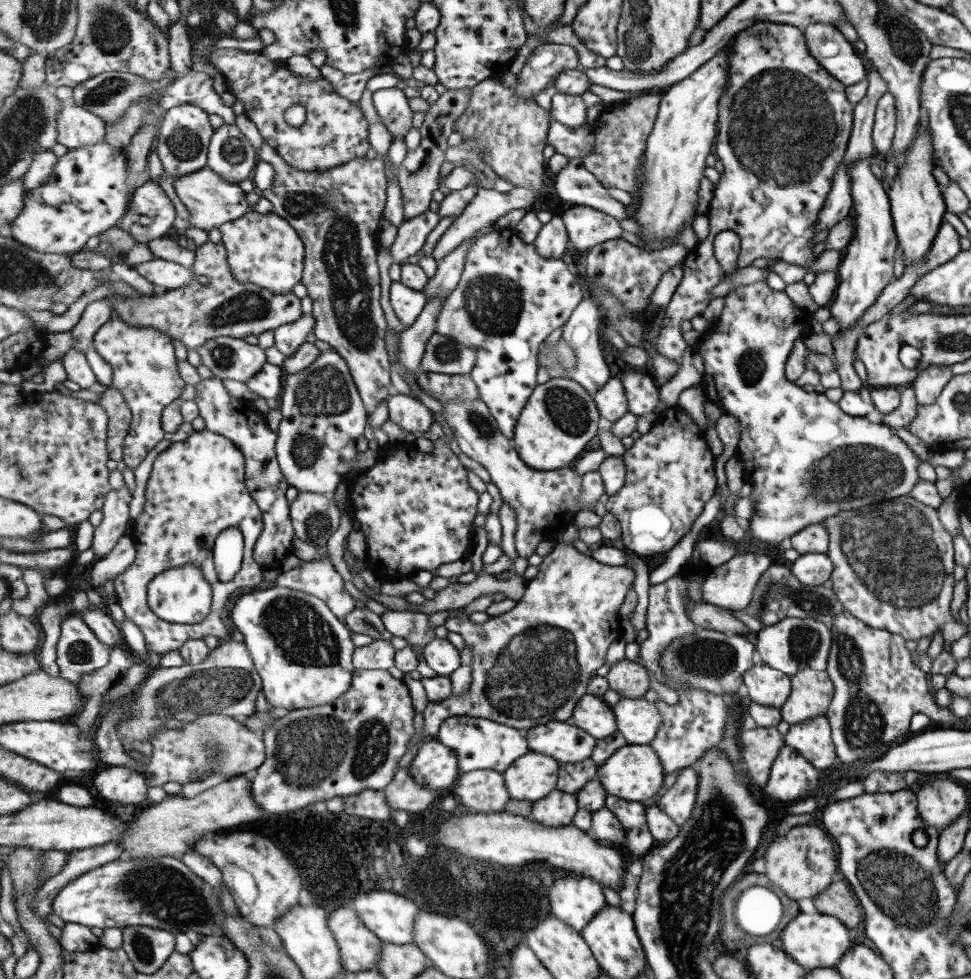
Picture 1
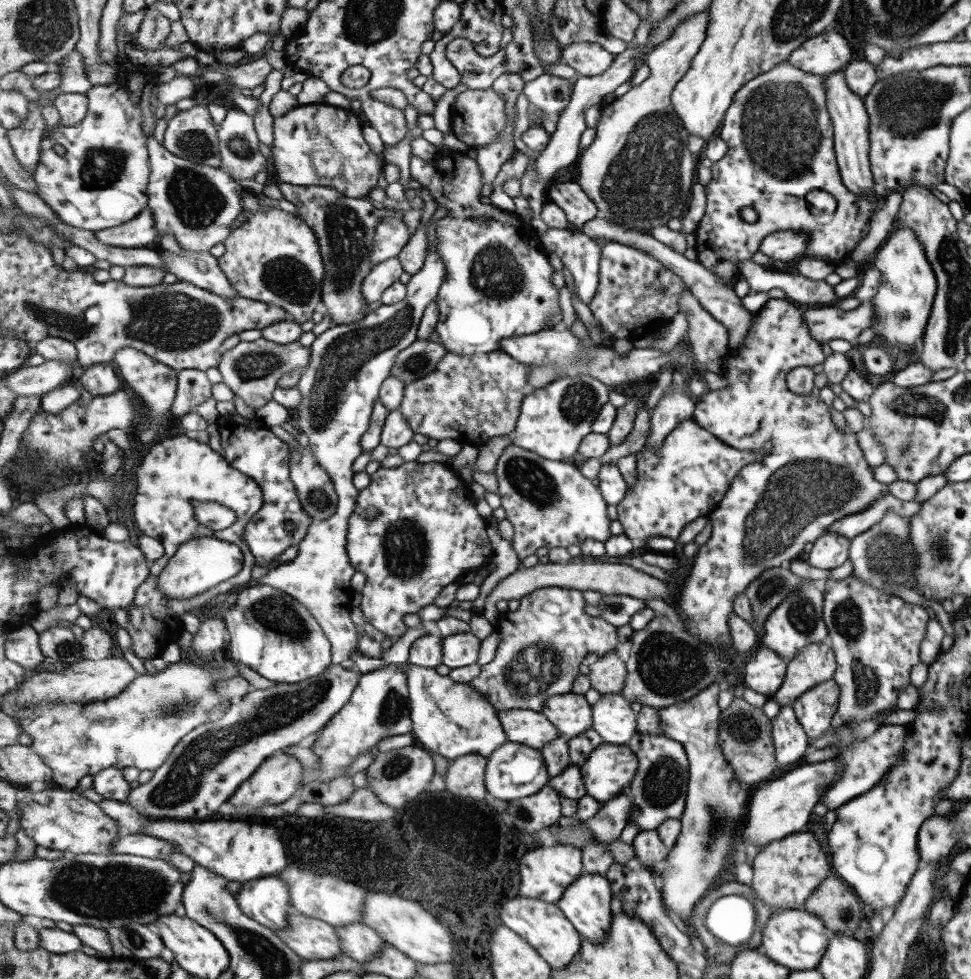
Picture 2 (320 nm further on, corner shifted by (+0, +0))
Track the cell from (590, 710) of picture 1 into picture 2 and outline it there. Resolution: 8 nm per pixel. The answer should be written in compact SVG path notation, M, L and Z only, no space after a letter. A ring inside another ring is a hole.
M567 693L549 697L542 713L566 738L579 736L594 728L593 707L583 694Z

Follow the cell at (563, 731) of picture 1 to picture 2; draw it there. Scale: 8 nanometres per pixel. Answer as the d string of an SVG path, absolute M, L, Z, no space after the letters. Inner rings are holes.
M511 709L498 714L509 741L542 750L544 746L565 737L542 711Z

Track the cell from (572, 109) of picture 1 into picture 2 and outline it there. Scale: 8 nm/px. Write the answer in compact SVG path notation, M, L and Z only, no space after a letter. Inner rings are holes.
M545 73L538 79L526 82L524 94L530 104L538 106L547 114L563 112L572 99L575 83L569 79Z

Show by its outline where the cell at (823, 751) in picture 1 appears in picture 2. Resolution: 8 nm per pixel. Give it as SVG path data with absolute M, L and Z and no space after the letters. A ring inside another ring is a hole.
M831 678L801 693L791 702L797 722L809 740L831 730L837 713L838 694L838 684Z

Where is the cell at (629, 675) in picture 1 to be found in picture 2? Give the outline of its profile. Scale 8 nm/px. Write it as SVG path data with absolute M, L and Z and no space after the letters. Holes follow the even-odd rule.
M611 651L590 664L587 675L591 679L592 688L601 696L623 694L624 686L627 685L628 665L623 663L616 651Z

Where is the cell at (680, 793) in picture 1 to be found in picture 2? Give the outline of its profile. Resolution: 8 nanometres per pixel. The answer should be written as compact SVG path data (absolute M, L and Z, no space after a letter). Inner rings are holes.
M637 733L628 745L640 759L640 769L627 792L632 798L628 821L635 822L641 831L655 830L667 819L680 819L686 809L690 783L690 760L684 744L665 734Z

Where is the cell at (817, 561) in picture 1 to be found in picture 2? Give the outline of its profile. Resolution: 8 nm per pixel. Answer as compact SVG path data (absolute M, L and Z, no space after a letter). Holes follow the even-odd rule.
M826 531L812 542L806 563L820 569L841 566L848 559L849 541L842 534Z

